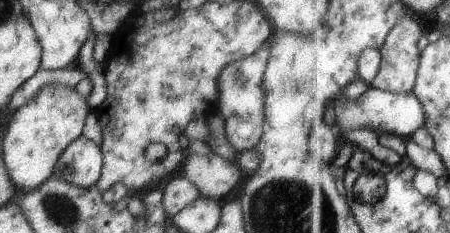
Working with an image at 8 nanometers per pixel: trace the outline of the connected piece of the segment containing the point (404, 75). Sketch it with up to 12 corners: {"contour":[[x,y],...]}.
{"contour":[[405,17],[382,48],[371,86],[411,94],[425,27]]}

